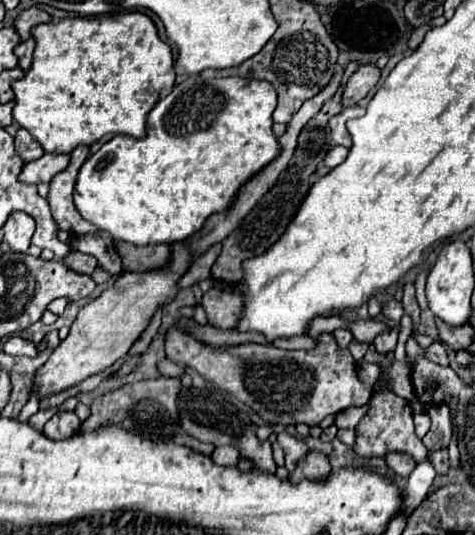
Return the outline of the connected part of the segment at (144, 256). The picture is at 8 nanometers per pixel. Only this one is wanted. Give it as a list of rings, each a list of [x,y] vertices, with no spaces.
[[[115,241],[115,251],[129,271],[149,271],[163,267],[169,261],[169,245],[135,247],[125,241]]]

